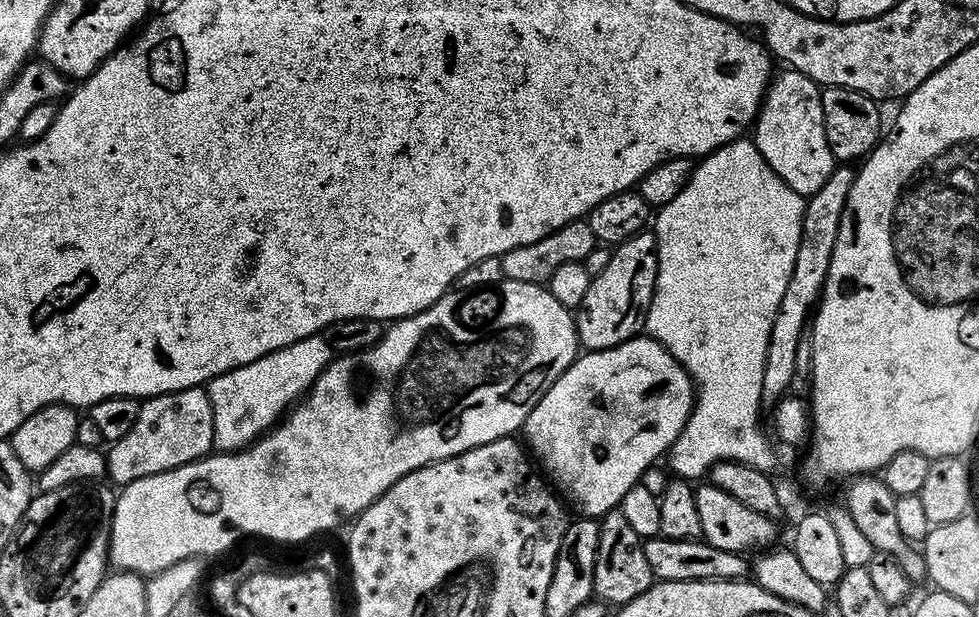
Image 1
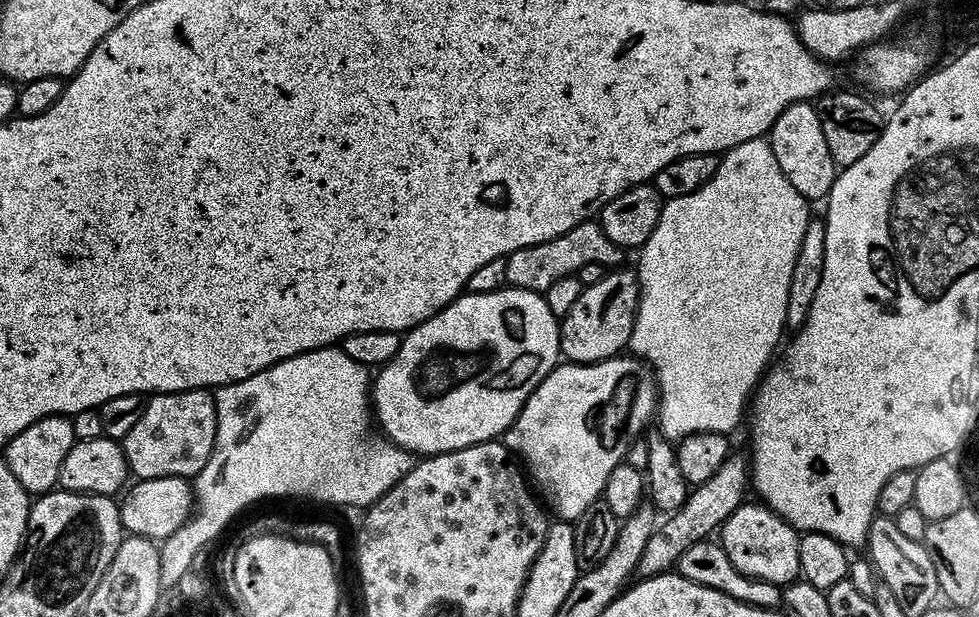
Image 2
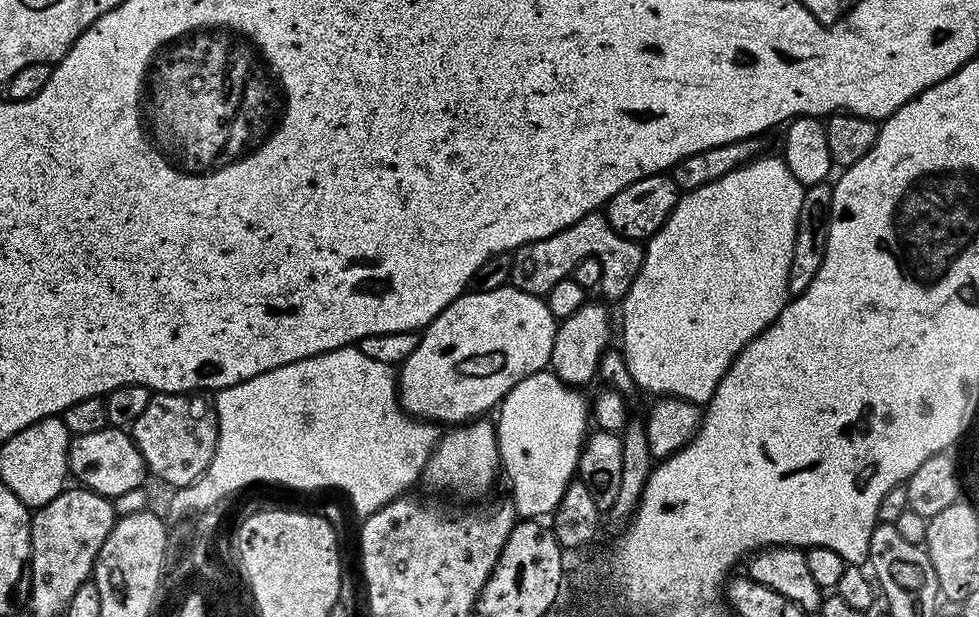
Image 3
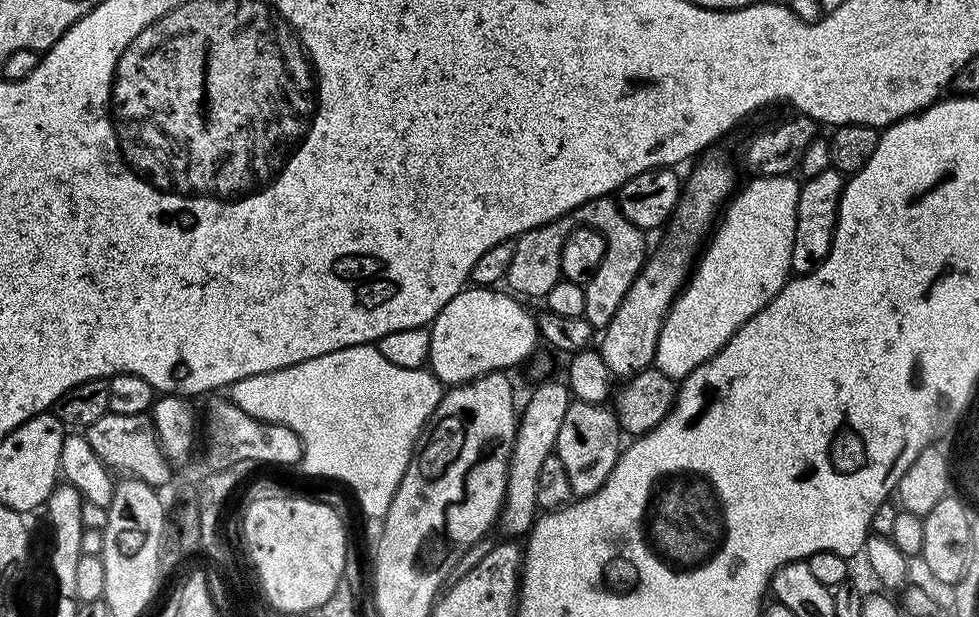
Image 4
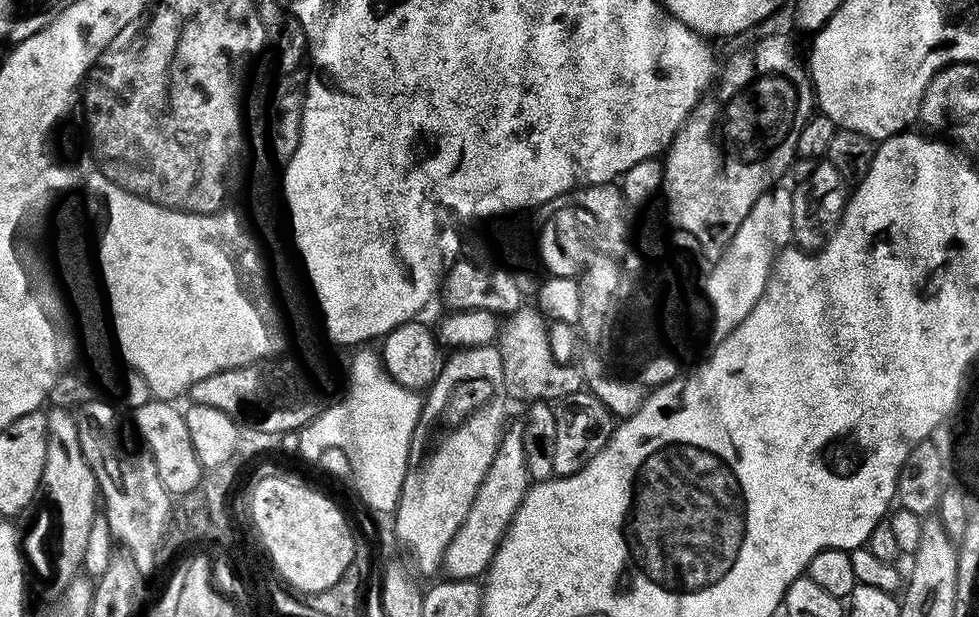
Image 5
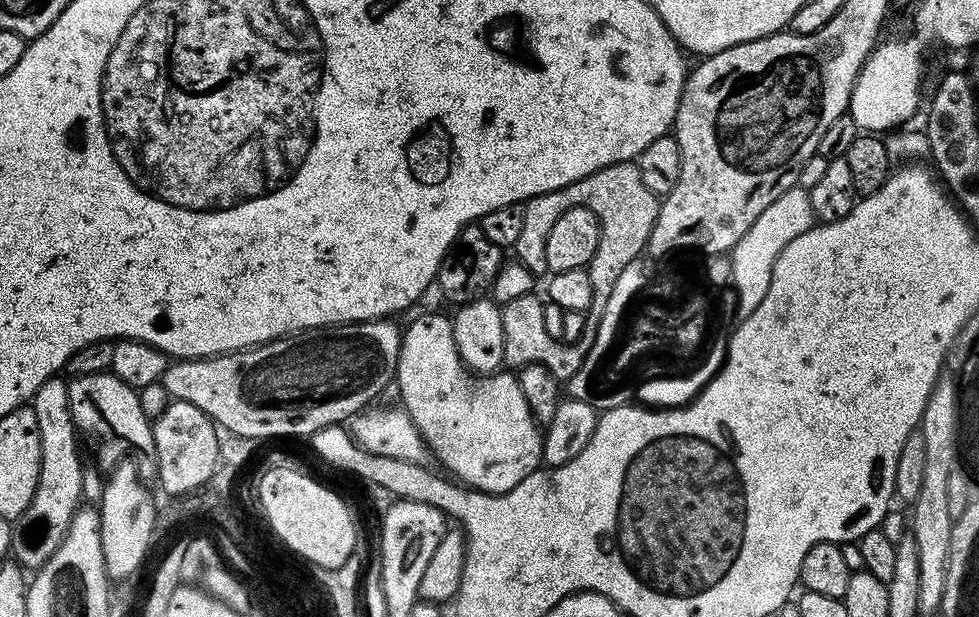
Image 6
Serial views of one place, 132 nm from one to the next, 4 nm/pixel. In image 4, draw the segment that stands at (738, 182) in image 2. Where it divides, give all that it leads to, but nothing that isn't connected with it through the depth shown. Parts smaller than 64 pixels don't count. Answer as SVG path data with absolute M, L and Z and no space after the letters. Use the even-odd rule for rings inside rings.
M789 174L757 176L747 182L749 184L744 189L741 187L729 199L723 209L718 227L707 241L708 249L706 244L703 251L699 253L700 261L694 264L694 271L691 273L692 281L690 276L679 295L671 301L668 314L664 317L664 325L656 347L655 367L660 368L662 374L666 374L674 381L683 380L698 366L714 358L718 350L722 350L722 346L728 344L728 339L754 314L758 314L758 310L766 307L790 279L794 226L798 214L801 181L795 175Z

